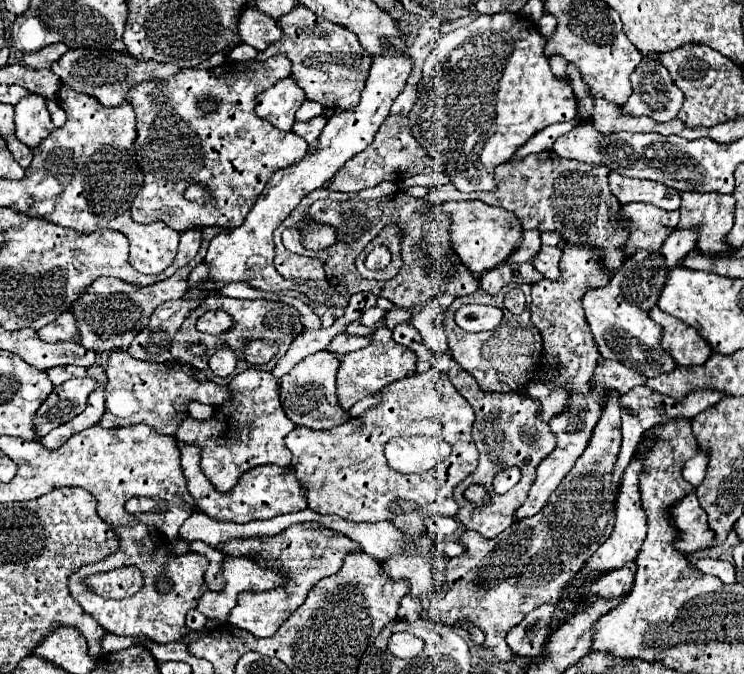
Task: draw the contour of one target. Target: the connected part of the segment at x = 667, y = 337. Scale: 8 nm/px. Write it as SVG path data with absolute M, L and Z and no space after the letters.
M657 306L649 310L651 320L655 320L661 328L661 348L675 358L675 364L679 366L701 366L711 356L711 346L697 334L695 328L689 324L665 314Z

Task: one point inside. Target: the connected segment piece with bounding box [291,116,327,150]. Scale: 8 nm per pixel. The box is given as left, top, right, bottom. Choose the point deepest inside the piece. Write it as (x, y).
(309, 130)

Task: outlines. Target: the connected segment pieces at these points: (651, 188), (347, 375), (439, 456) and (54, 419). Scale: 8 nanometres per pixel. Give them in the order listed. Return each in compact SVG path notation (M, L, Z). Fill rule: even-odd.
M611 172L609 188L611 188L611 194L619 200L619 204L647 202L661 210L679 210L679 202L681 202L679 192L653 180L625 178L625 176L619 176L617 172Z
M381 326L373 332L373 340L367 348L349 352L341 356L341 366L337 370L337 396L343 410L349 410L355 402L363 400L365 396L377 394L383 386L401 380L415 372L415 352L411 352L407 346L401 346L393 340L391 330Z
M409 436L393 438L385 446L385 456L391 468L401 474L419 474L431 470L451 454L451 446L439 438Z
M91 376L71 378L61 386L55 386L51 396L43 402L43 406L35 414L35 430L39 436L45 436L59 424L65 424L75 414L81 414L87 406L89 394L101 386Z

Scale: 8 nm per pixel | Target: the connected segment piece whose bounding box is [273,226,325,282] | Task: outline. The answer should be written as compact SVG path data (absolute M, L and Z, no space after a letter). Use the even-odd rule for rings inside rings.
M279 226L275 230L275 246L277 246L277 256L275 256L275 268L277 272L287 278L287 280L297 280L297 282L307 282L307 280L325 280L325 268L323 262L319 262L317 258L303 258L303 256L295 256L293 252L289 252L283 244L281 244L281 232L285 228Z

